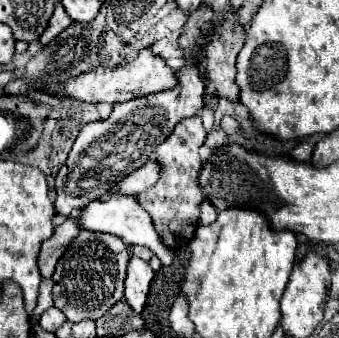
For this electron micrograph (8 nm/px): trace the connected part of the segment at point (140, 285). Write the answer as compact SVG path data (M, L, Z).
M132 256L132 258L130 258L128 274L126 274L126 284L124 284L124 286L126 286L124 298L126 298L126 302L128 302L134 310L138 310L138 314L144 310L152 276L154 276L154 270L150 268L148 262L144 262L144 260L138 258L138 256Z

